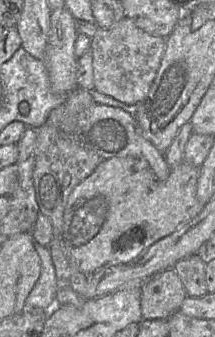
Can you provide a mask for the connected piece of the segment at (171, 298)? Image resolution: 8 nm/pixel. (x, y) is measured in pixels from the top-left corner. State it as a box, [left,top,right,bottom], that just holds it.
[141,268,187,320]

